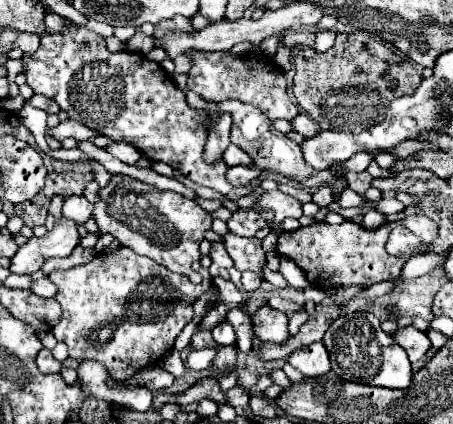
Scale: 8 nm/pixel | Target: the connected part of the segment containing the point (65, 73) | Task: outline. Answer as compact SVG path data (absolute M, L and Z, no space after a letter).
M66 20L64 32L44 32L40 36L40 48L34 54L24 54L20 60L24 64L22 74L26 76L26 84L34 94L54 98L68 112L70 120L84 122L108 138L132 142L148 160L164 162L200 186L220 194L234 190L224 178L228 170L224 160L216 162L216 166L204 162L208 132L202 126L202 116L206 112L190 108L184 92L144 54L110 52L106 38Z

